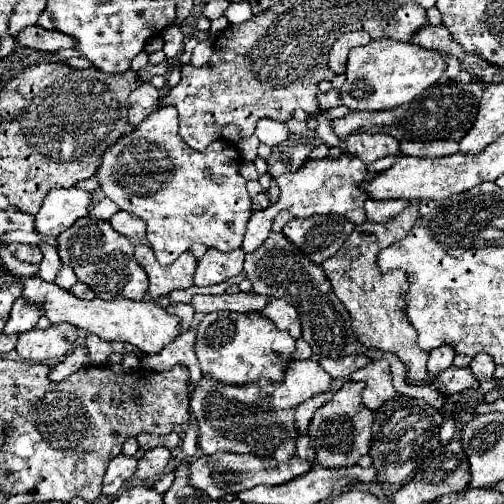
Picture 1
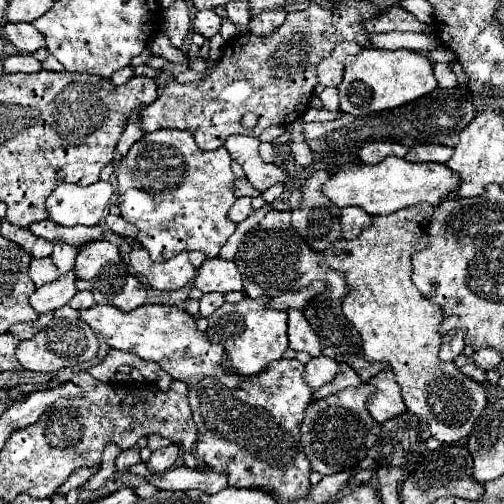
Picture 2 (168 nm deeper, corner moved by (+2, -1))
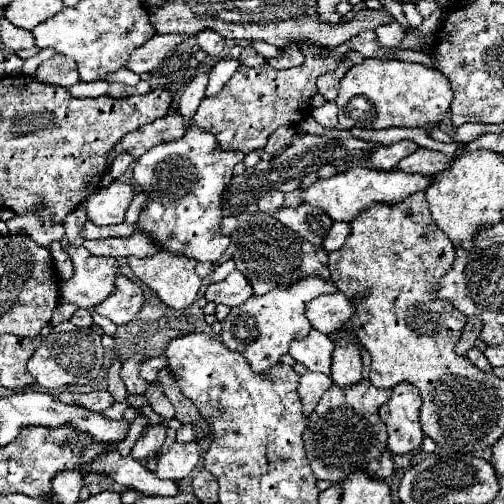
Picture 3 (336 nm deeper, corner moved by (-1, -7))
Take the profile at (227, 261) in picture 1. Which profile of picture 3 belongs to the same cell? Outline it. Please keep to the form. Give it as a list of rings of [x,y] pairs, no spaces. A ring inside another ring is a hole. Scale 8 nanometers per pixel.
[[[234,270],[232,274],[228,274],[224,280],[220,282],[212,282],[206,290],[206,300],[216,302],[216,304],[226,304],[226,306],[238,306],[242,302],[246,302],[252,296],[252,286],[248,284],[246,276],[238,270]]]

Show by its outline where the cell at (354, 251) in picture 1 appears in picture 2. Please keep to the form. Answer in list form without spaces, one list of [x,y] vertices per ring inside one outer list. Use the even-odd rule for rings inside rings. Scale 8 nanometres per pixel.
[[[421,202],[413,208],[397,210],[397,214],[373,216],[371,226],[363,228],[355,240],[337,240],[323,254],[325,254],[327,264],[333,270],[339,270],[345,274],[349,292],[343,298],[343,314],[363,338],[363,358],[367,362],[387,362],[389,368],[395,372],[395,378],[401,386],[407,410],[429,424],[433,438],[449,444],[449,442],[467,438],[473,432],[473,428],[477,426],[487,406],[487,390],[483,384],[465,376],[455,366],[455,362],[439,360],[437,352],[441,344],[439,328],[443,322],[443,310],[439,304],[419,294],[419,290],[411,282],[411,274],[413,274],[411,256],[427,248],[431,216],[433,216],[433,206],[427,202]]]

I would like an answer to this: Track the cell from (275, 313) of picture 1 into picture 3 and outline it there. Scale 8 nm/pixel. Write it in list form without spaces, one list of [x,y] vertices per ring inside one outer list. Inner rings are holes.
[[[312,328],[308,336],[292,340],[290,344],[290,356],[296,362],[304,364],[312,372],[322,372],[322,374],[330,374],[332,352],[334,352],[332,340],[326,334],[318,332],[316,328]]]

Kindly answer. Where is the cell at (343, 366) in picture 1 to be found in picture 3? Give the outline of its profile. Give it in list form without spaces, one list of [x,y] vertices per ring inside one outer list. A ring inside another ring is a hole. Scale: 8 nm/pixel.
[[[306,372],[300,376],[300,386],[298,386],[298,394],[300,394],[300,400],[304,404],[304,414],[308,416],[318,400],[322,398],[322,394],[332,386],[332,380],[330,376],[324,376],[324,374],[316,374],[316,372]]]

